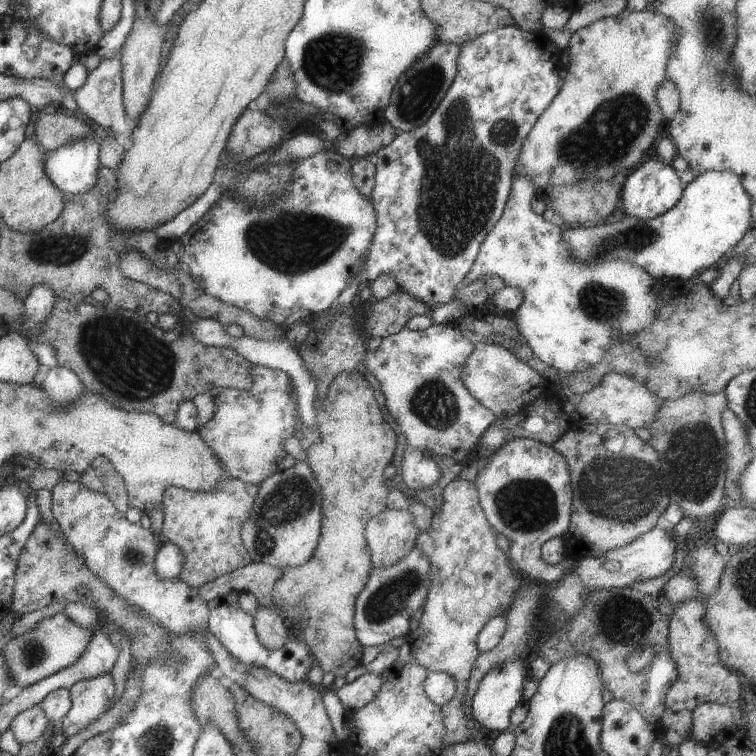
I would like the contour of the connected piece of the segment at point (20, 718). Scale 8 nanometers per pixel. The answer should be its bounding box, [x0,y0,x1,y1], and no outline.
[9,704,48,743]

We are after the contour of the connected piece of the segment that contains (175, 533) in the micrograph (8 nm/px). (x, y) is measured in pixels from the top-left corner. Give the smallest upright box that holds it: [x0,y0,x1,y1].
[161,479,258,587]

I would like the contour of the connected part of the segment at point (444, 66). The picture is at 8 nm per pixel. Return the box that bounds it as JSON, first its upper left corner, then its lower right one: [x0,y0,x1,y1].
[383,42,463,132]

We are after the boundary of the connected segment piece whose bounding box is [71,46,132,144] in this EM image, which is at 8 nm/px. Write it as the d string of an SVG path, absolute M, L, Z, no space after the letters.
M122 46L113 58L103 59L98 66L89 71L83 86L71 91L76 106L85 116L103 128L109 128L110 134L119 135L125 143L131 143L131 123L122 105L122 66L120 61Z

